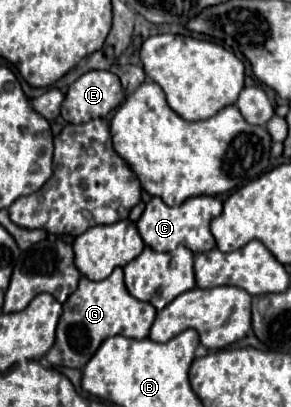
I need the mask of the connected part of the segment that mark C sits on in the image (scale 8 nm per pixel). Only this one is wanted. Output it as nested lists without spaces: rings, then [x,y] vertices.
[[[198,195],[186,199],[180,207],[168,207],[158,197],[152,197],[146,203],[142,217],[138,219],[136,227],[140,237],[148,247],[154,251],[174,251],[178,245],[188,247],[192,253],[204,253],[216,247],[216,241],[210,233],[210,219],[222,211],[222,201],[210,195]]]

